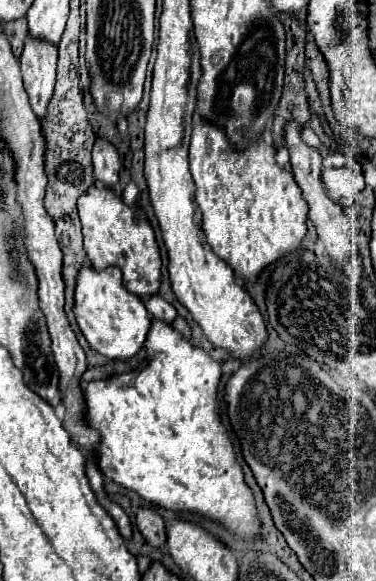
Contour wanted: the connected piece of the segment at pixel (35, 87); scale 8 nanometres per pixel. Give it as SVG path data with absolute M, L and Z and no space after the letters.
M26 38L24 52L20 56L24 90L30 98L30 106L34 114L42 120L48 110L48 102L54 92L54 78L56 78L56 60L58 60L58 46L44 38Z

